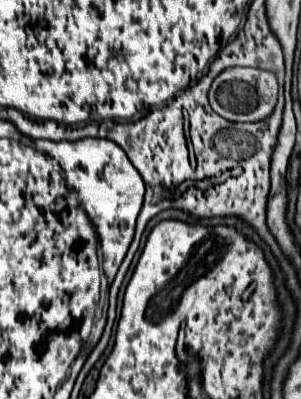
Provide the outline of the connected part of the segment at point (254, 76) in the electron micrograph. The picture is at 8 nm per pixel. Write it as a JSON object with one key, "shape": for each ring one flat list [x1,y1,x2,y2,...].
{"shape":[[231,67,219,73,209,89,209,105,211,109,227,121,261,121,271,115,277,103,277,79,269,71,247,69,247,67]]}

